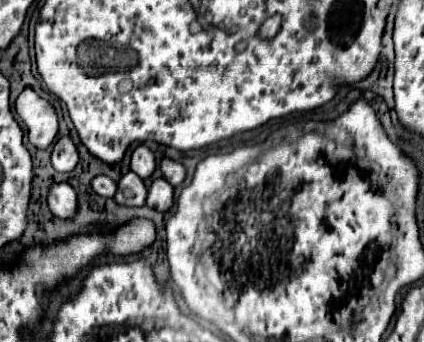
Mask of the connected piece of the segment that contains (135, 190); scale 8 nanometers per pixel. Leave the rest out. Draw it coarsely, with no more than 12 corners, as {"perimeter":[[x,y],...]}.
{"perimeter":[[133,171],[121,177],[117,195],[119,205],[141,207],[147,187]]}

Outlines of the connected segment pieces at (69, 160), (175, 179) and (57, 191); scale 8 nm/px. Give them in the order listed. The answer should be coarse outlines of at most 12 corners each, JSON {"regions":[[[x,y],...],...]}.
{"regions":[[[69,137],[53,145],[55,171],[73,171],[79,153]],[[171,159],[161,161],[161,171],[173,187],[187,175],[185,167]],[[69,183],[49,191],[49,209],[59,219],[75,219],[77,193]]]}

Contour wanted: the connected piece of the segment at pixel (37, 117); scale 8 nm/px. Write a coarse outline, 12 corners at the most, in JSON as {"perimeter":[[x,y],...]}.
{"perimeter":[[27,87],[15,111],[29,143],[47,149],[59,131],[53,105]]}

